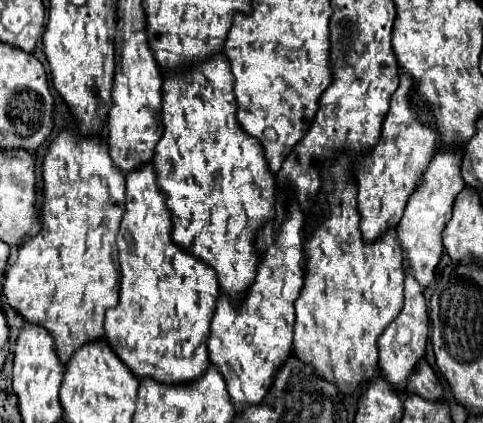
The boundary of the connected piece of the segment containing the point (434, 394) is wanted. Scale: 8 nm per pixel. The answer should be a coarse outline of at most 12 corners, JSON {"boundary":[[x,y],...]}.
{"boundary":[[427,360],[417,364],[409,390],[427,400],[441,400],[441,388]]}

